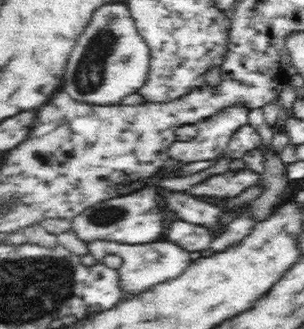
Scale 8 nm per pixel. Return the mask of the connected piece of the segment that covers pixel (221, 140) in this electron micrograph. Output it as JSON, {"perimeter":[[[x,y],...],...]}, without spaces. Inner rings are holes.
{"perimeter":[[[229,107],[220,113],[196,123],[198,133],[190,141],[173,142],[168,157],[184,166],[187,163],[218,160],[227,149],[228,142],[238,128],[249,124],[248,108]]]}

